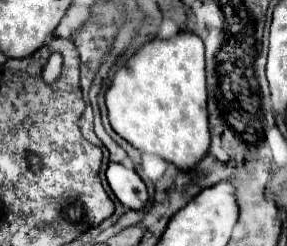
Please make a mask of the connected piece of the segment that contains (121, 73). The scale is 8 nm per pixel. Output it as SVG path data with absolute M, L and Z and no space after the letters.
M177 33L163 41L155 39L143 45L135 57L121 67L105 95L109 121L113 131L141 153L157 155L173 163L179 171L191 171L209 153L209 113L207 113L207 85L205 85L205 55L203 41L191 33Z

